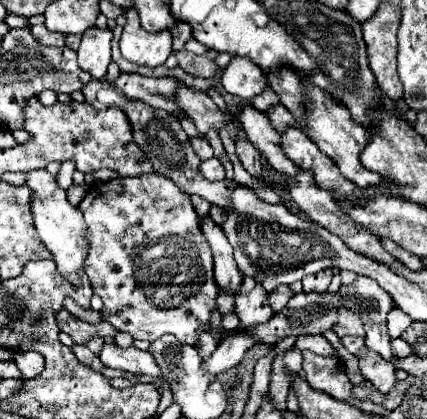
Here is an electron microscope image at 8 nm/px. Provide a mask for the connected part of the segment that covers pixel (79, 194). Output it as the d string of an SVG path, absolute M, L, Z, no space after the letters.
M72 184L66 192L68 192L68 200L70 200L70 204L76 204L76 206L78 206L80 200L86 196L88 190L86 190L86 184Z

